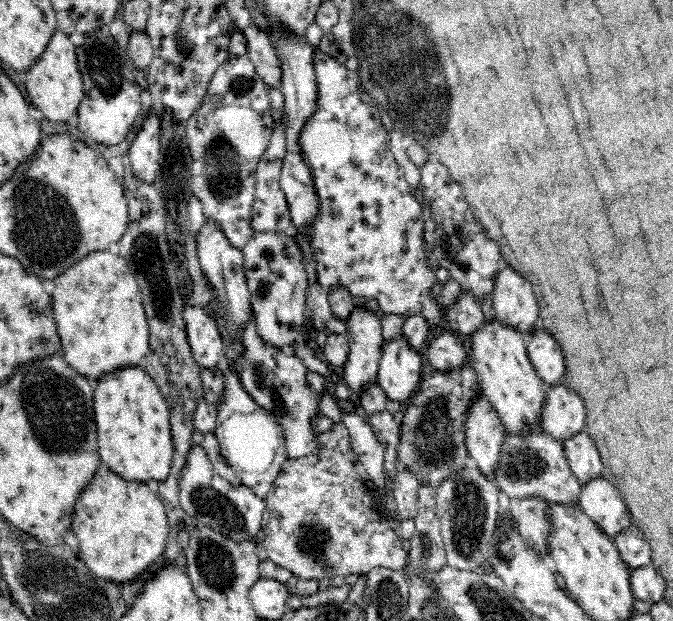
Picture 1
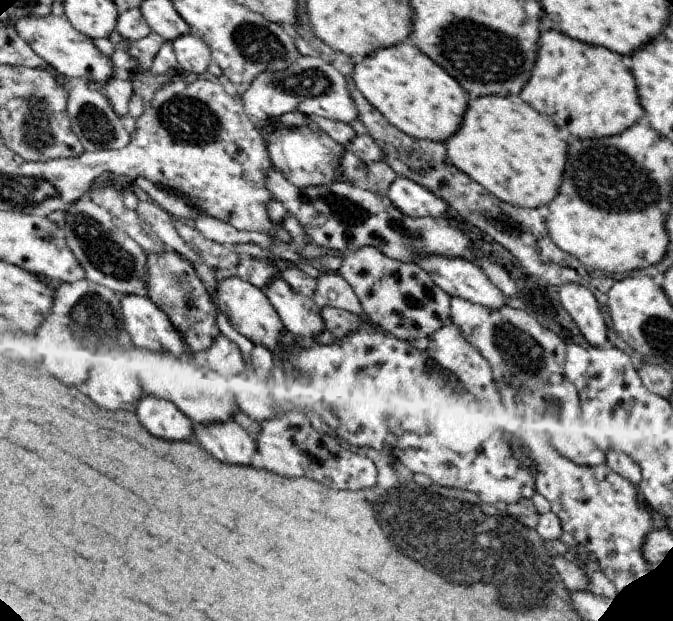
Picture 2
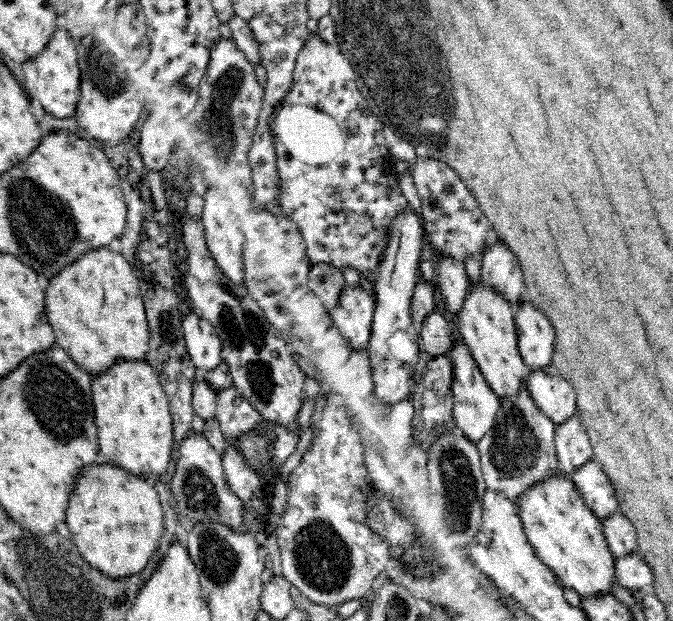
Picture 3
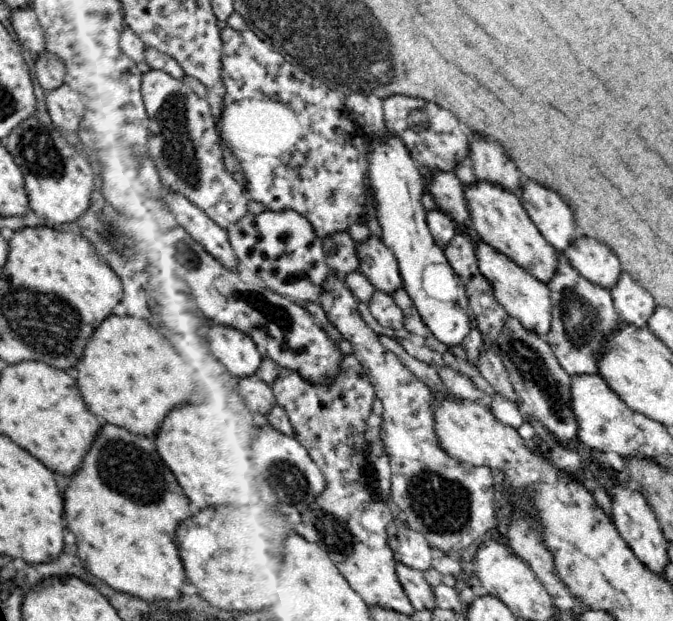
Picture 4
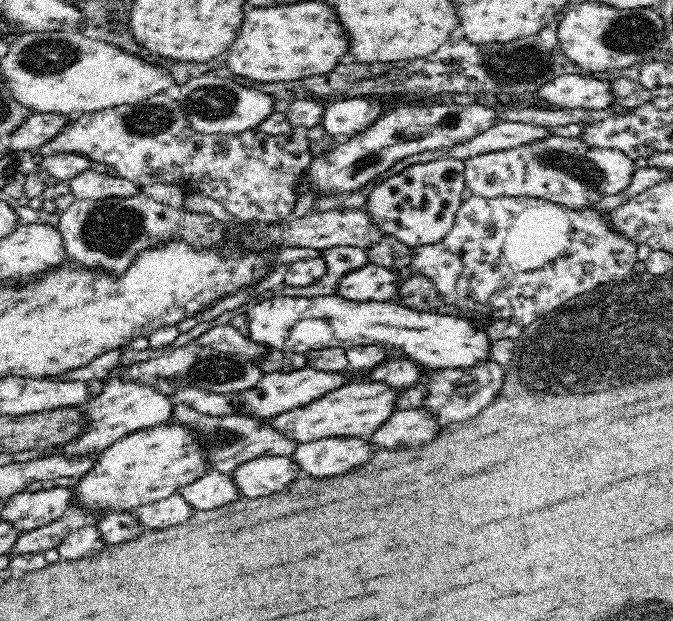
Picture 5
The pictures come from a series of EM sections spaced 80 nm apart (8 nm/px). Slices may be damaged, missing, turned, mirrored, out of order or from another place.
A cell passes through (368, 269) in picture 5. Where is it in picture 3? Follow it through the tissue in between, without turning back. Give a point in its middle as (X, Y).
(355, 316)

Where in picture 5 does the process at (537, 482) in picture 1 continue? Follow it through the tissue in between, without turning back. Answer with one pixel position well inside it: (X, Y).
(227, 441)

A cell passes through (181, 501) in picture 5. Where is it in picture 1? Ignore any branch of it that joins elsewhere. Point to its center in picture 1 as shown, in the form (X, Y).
(605, 508)

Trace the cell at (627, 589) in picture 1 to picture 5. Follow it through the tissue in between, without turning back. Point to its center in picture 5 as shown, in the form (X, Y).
(150, 464)

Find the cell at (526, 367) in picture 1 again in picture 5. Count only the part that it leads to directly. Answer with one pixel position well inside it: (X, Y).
(355, 411)

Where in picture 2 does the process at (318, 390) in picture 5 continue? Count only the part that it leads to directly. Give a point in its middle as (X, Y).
(145, 325)

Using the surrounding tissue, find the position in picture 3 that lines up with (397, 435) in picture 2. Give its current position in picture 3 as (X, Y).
(374, 174)

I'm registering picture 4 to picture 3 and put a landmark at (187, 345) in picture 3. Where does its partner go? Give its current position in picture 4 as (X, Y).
(226, 360)

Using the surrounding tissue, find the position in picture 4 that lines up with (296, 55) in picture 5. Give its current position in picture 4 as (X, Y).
(211, 437)

